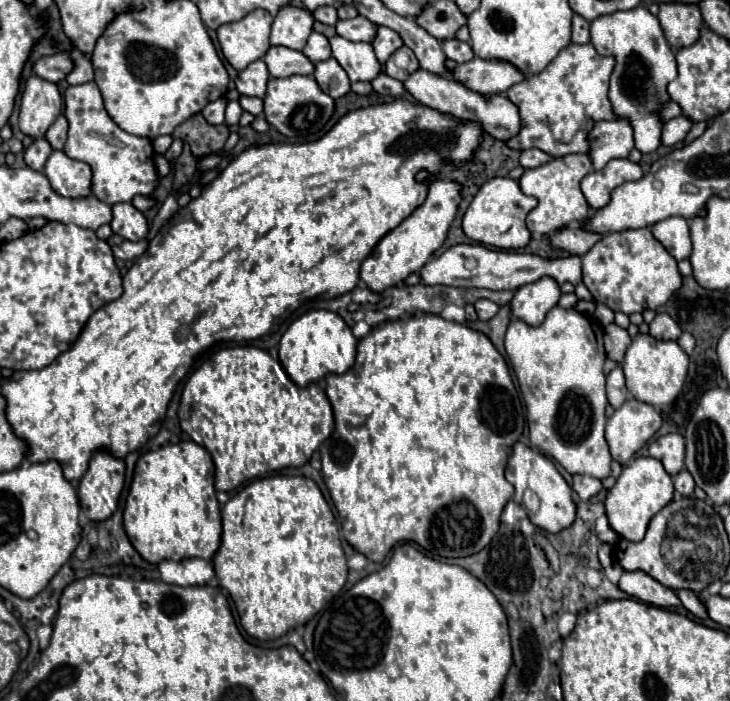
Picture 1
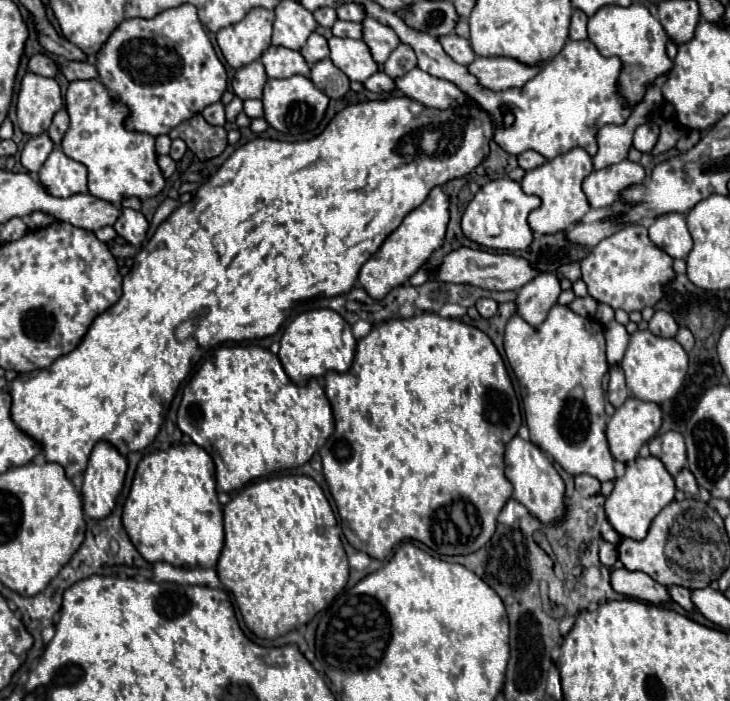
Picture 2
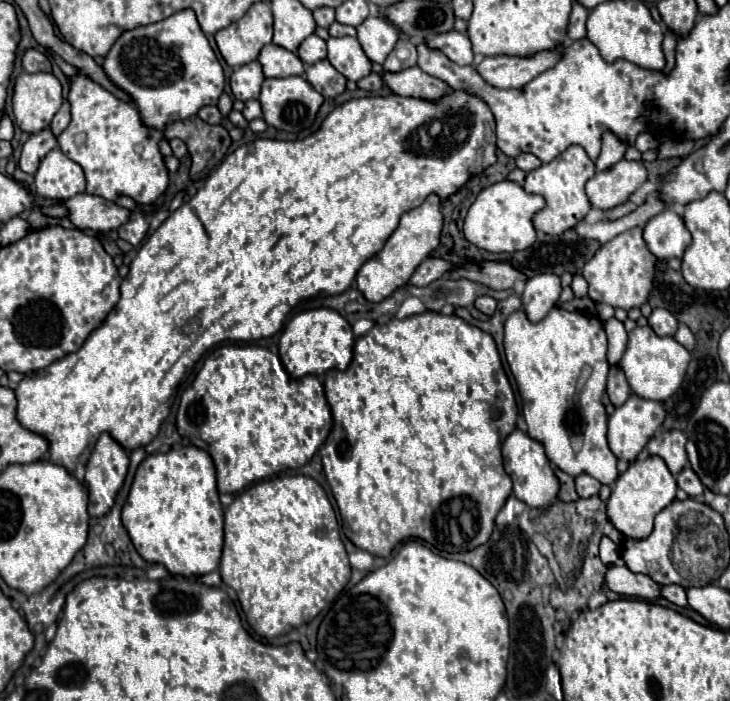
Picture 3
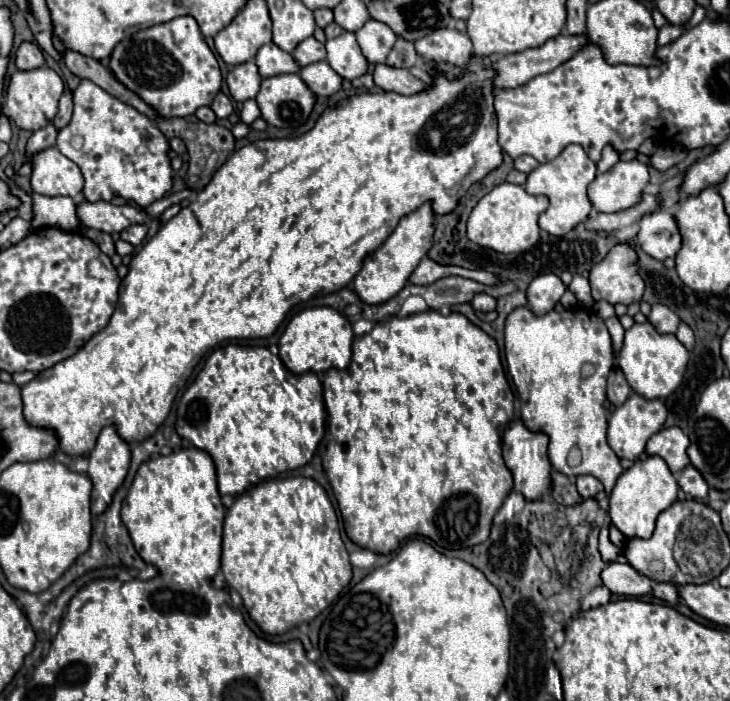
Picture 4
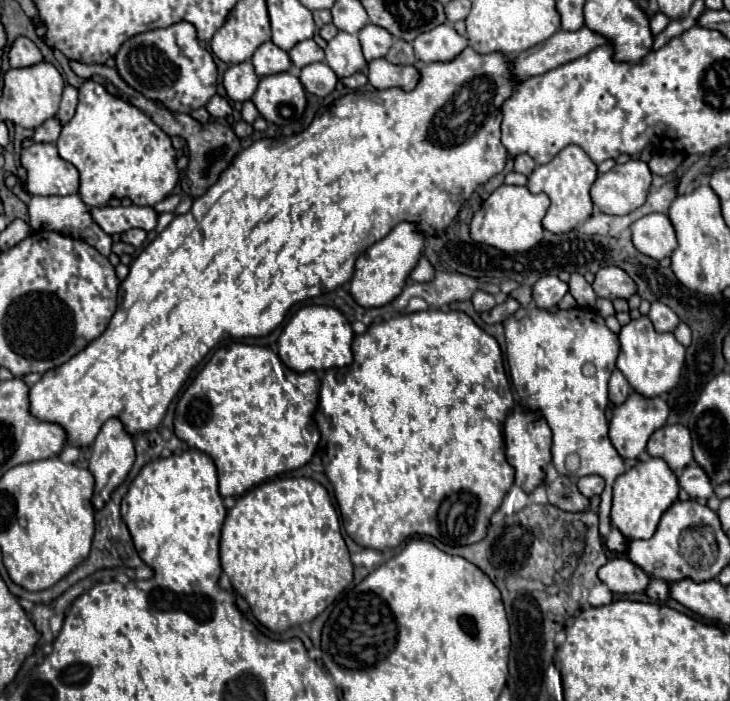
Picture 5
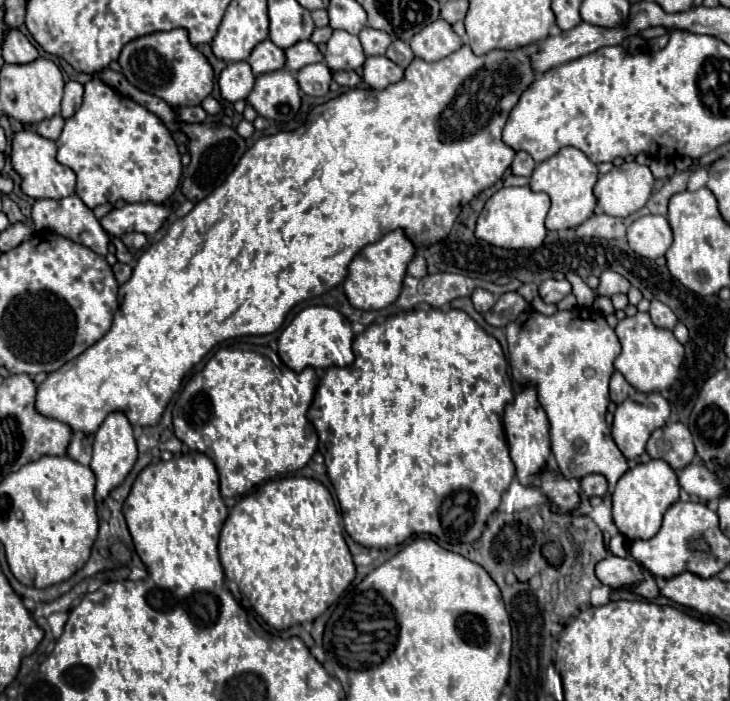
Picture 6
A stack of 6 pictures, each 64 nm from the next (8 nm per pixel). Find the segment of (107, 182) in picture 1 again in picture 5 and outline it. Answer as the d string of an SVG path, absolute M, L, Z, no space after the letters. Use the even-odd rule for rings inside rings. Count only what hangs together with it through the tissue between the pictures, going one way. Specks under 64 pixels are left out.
M86 80L80 86L76 114L62 126L56 146L60 158L78 168L78 194L90 208L104 206L110 198L130 198L132 204L154 206L164 200L178 182L176 150L170 136L140 108L112 96L94 80Z

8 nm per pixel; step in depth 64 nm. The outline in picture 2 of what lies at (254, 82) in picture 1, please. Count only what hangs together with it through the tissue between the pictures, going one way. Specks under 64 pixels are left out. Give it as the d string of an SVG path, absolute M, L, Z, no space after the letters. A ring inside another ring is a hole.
M252 62L248 66L242 66L240 70L236 70L234 80L232 80L232 90L240 100L248 100L248 98L260 98L262 96L262 86L264 86L266 72L262 62Z

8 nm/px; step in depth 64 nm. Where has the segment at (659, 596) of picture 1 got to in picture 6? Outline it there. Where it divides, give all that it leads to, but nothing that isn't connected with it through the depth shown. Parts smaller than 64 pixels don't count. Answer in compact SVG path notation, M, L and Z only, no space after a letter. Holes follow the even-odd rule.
M608 556L596 564L596 576L602 584L610 588L626 588L634 582L644 580L640 564L632 558Z

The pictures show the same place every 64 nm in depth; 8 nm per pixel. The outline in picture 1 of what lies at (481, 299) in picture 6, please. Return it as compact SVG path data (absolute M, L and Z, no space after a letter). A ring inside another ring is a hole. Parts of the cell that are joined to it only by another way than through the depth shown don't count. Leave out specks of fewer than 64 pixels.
M478 300L478 302L474 304L474 308L476 308L480 320L490 320L490 318L496 316L496 312L498 312L498 306L496 306L494 302L490 302L490 300Z

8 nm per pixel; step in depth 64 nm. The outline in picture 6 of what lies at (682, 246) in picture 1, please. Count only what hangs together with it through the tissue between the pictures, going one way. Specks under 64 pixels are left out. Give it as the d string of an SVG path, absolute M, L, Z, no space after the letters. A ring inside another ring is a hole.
M642 216L628 226L630 248L644 258L660 258L672 244L672 230L664 216Z

